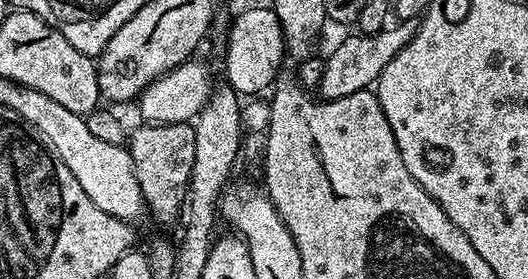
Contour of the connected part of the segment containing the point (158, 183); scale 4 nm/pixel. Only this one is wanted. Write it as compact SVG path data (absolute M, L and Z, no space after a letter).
M150 124L140 125L142 128L132 129L127 140L127 147L133 165L135 178L143 190L145 207L157 220L169 224L182 215L187 204L189 179L195 166L195 130L193 124Z

